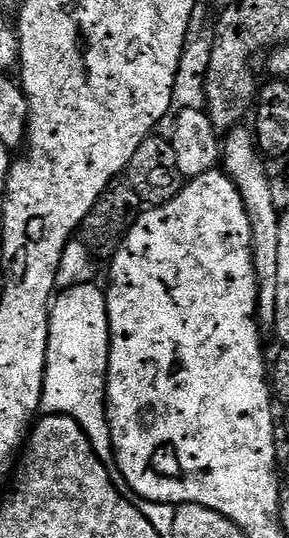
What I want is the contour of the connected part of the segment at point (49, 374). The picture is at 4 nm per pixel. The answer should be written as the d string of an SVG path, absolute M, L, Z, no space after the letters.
M91 282L89 284L73 284L71 288L62 288L61 291L57 293L56 299L53 301L51 310L50 310L50 337L48 338L48 354L46 355L46 373L44 374L44 382L42 383L42 407L41 411L45 413L47 416L67 416L68 418L72 418L73 420L82 427L84 430L84 434L86 437L90 439L90 444L96 450L96 454L101 460L108 466L113 465L115 463L114 459L114 447L112 446L112 438L110 437L110 427L108 426L108 418L106 417L106 371L108 370L108 362L110 361L110 323L108 322L108 310L106 309L106 293L100 287L97 288L97 283Z

